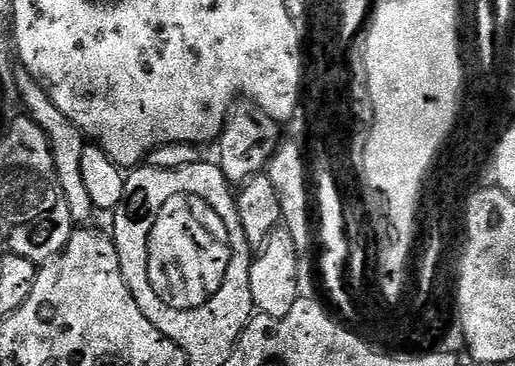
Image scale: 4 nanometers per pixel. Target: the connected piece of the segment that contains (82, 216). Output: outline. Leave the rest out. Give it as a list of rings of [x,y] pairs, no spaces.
[[[20,68],[16,72],[17,88],[20,92],[19,101],[28,108],[27,117],[36,122],[46,132],[50,152],[54,156],[54,168],[58,172],[58,184],[62,184],[62,192],[66,196],[66,204],[70,204],[70,216],[73,223],[88,224],[94,215],[94,207],[90,200],[90,195],[86,192],[86,183],[82,176],[82,152],[86,145],[86,135],[84,131],[79,130],[74,123],[64,115],[58,112],[58,104],[48,95],[47,90],[37,79],[33,78],[27,70]]]

